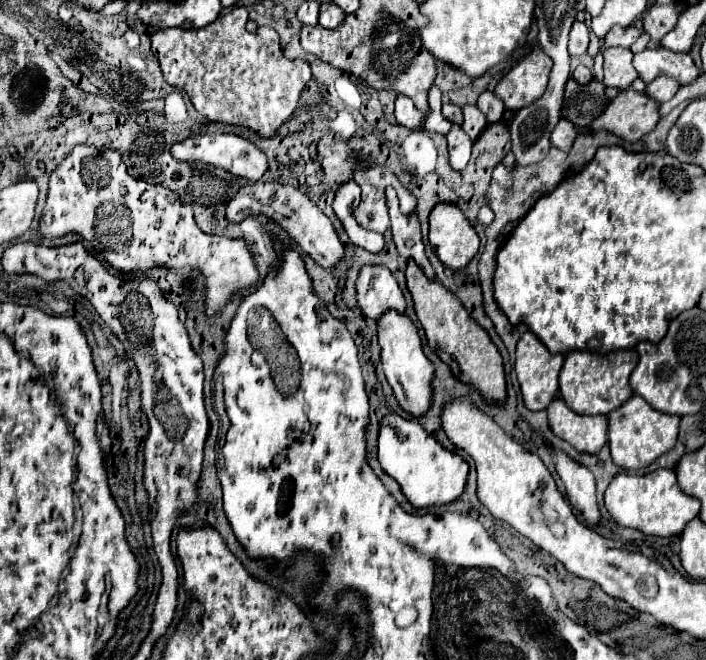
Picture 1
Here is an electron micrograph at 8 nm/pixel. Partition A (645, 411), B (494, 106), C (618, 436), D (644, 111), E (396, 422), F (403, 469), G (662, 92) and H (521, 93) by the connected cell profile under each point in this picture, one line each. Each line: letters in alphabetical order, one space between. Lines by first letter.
A C
B
D
E F
G
H

